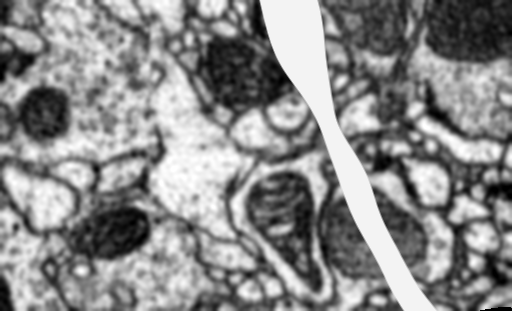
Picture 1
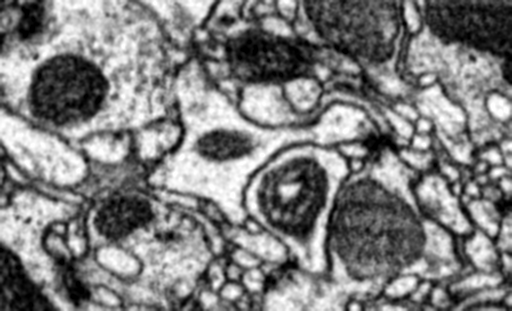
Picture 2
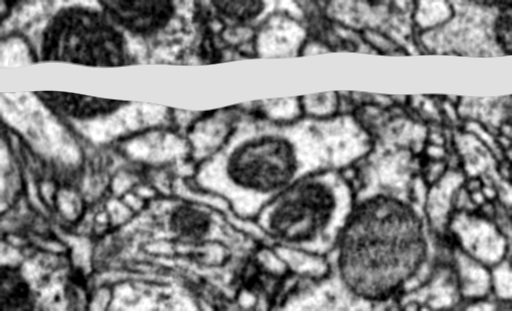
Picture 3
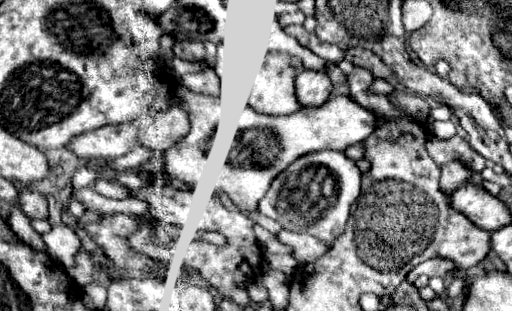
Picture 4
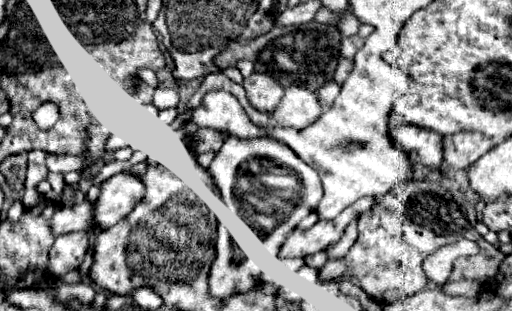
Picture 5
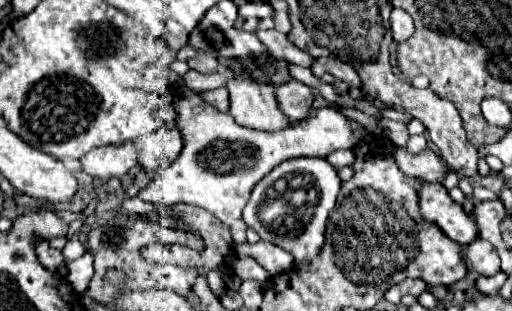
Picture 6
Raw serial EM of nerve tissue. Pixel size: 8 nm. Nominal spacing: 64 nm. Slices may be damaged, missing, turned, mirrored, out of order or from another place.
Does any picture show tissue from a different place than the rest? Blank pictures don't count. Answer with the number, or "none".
none

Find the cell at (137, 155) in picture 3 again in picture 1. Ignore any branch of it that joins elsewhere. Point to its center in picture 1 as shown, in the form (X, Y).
(81, 177)

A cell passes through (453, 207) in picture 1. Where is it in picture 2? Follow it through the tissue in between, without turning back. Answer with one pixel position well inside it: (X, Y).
(485, 214)

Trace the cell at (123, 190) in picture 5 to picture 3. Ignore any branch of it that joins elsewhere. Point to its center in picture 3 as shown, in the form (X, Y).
(483, 239)

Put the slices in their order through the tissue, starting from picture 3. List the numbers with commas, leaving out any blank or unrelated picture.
3, 4, 6, 2, 5, 1

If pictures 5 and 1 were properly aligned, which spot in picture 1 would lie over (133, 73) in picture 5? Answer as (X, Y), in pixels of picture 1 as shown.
(442, 81)

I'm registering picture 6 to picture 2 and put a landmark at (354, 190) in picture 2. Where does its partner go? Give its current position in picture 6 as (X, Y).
(350, 197)

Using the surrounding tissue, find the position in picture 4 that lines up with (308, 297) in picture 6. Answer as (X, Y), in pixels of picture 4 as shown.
(337, 288)

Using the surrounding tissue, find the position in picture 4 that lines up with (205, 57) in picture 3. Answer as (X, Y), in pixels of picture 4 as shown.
(167, 82)

